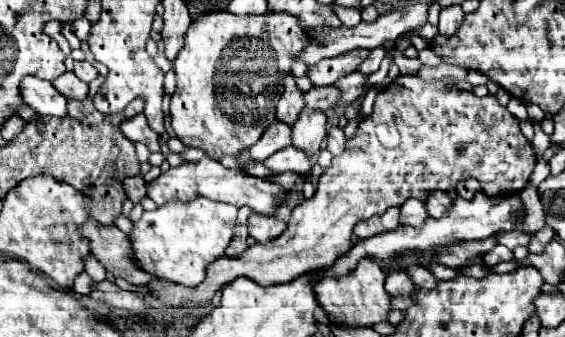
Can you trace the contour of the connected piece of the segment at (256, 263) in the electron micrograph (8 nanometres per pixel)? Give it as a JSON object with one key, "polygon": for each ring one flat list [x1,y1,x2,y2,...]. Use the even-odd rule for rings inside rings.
{"polygon":[[400,75,388,89,376,95,374,113,358,125,356,135,346,141,344,153,340,157,334,157,332,165,324,169,314,197,302,201,292,211,288,227,278,239,268,243,256,243,238,257,228,257,228,255,218,257,214,263,206,267,206,279,196,289,184,289,182,285,156,279,148,283,148,291,154,294,154,297,162,299,166,307,186,307,186,305,202,305,210,301,216,291,220,291,226,283,234,281,236,277,248,277,262,287,270,287,276,283,290,283,292,279,298,279,308,271,330,267,340,255,346,255,346,249,352,247,352,229,358,221,370,219,372,215,382,215,390,207,402,207,402,203,410,197,424,199,432,189,442,189,442,191,454,189,454,185,466,177,478,179,482,189,490,197,518,193,526,187,534,171,534,165,536,165,536,155,532,151,532,145,522,135,518,121,510,115,506,107,498,103,494,95,476,97,472,91,460,89,458,85,448,85,444,81,426,83,416,75,414,77]]}

